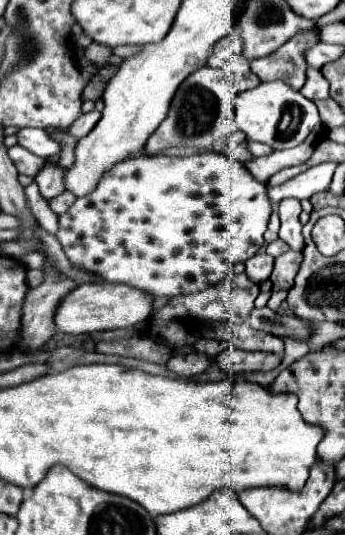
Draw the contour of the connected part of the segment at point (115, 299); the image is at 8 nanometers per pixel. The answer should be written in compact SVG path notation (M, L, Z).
M90 282L76 286L58 306L54 322L66 334L90 334L100 330L132 328L152 314L152 296L124 284Z

